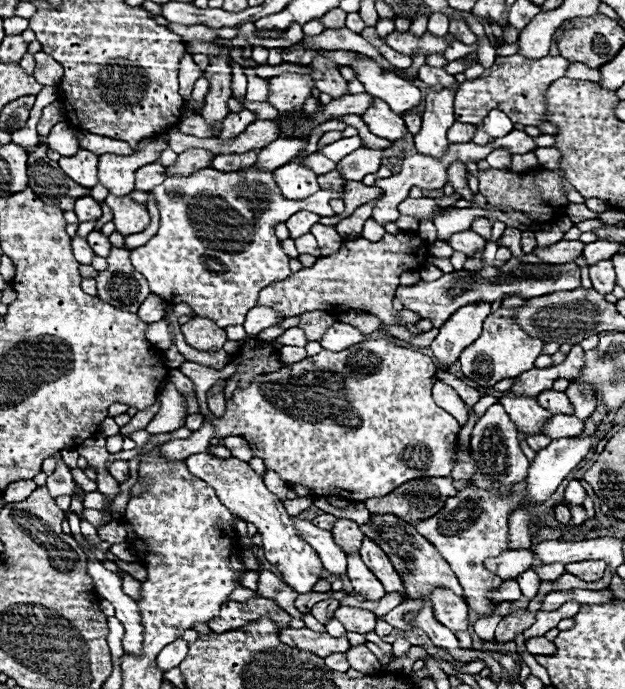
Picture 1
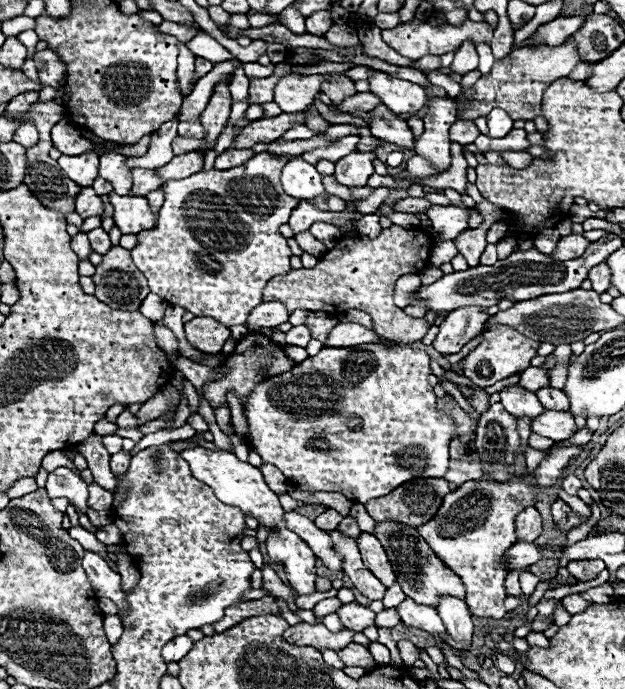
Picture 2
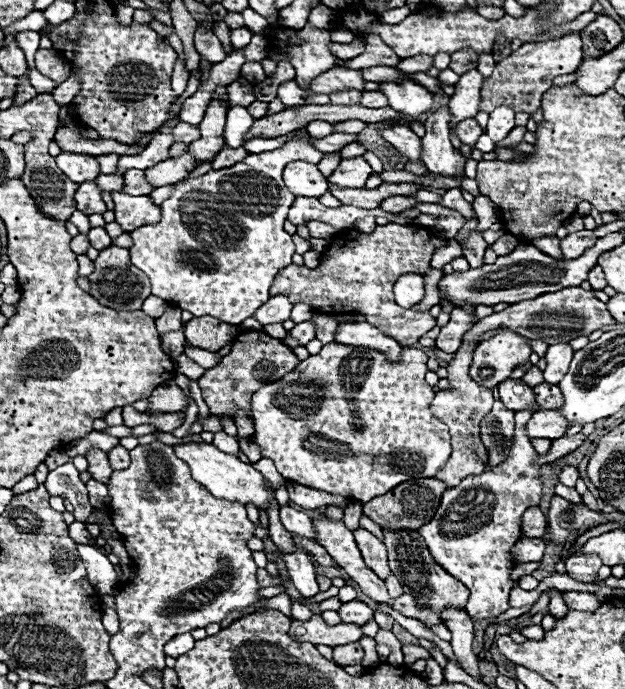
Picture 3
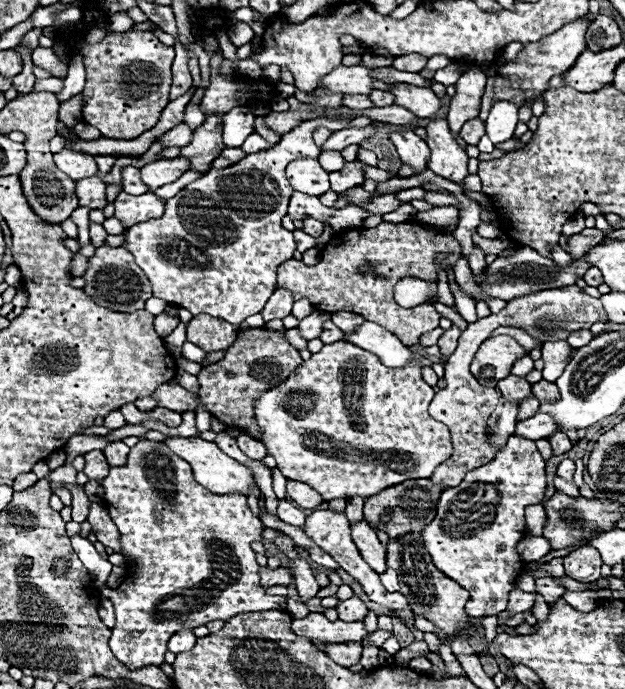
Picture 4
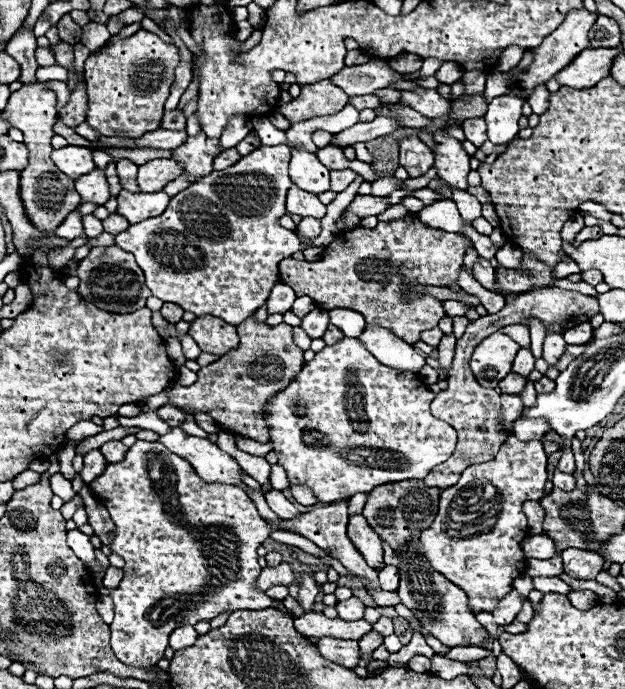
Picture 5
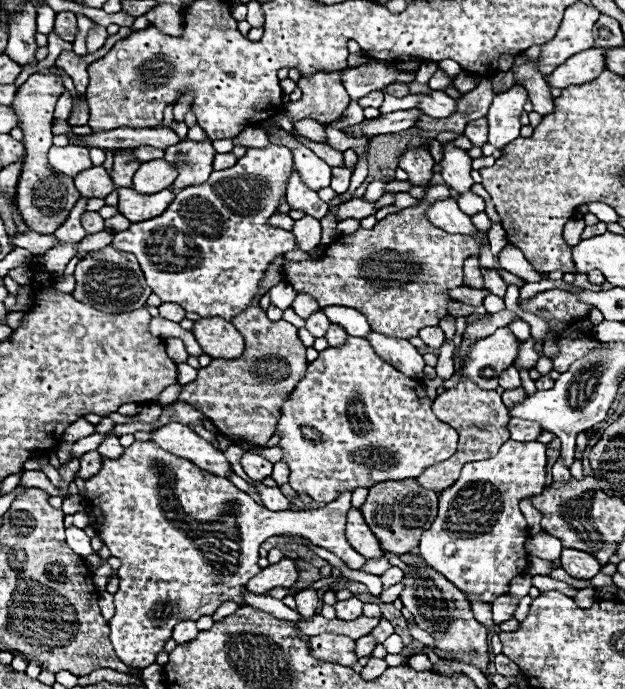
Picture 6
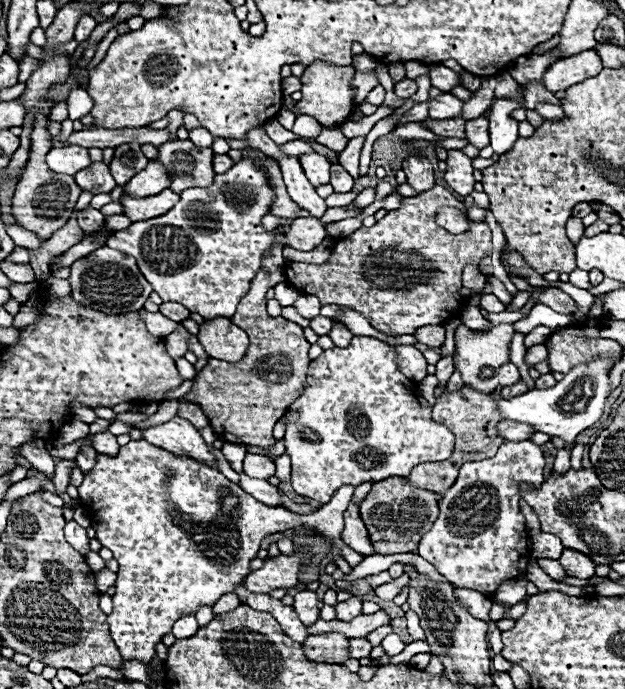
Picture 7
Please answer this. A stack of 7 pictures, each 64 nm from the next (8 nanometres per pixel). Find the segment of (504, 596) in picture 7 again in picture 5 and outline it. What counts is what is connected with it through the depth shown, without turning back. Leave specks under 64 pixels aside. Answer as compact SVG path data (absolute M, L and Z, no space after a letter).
M520 576L520 578L516 578L516 582L512 584L512 588L514 588L516 592L520 592L522 596L528 596L530 590L534 588L534 586L532 586L532 578L530 578L530 576Z

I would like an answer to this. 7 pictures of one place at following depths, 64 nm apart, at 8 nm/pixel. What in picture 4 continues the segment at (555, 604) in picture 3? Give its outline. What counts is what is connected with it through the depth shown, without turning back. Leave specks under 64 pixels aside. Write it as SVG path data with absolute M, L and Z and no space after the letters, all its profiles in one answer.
M544 576L544 578L536 578L536 592L542 594L546 598L546 602L554 602L554 598L564 596L566 588L552 576Z

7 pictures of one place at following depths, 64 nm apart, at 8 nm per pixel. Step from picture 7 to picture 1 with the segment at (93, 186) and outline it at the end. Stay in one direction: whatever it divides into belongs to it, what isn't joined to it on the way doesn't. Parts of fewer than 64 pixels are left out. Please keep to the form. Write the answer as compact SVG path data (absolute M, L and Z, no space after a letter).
M90 194L76 200L74 212L76 212L76 216L80 218L80 222L86 222L86 220L98 220L98 218L102 216L100 204L98 204Z

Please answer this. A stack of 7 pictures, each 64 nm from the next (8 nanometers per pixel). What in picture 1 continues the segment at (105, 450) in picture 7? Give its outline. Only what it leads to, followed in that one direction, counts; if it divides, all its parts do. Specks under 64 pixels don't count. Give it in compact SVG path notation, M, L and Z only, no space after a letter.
M114 460L112 466L110 466L110 474L118 480L118 482L126 482L128 476L130 476L130 470L128 470L128 460Z

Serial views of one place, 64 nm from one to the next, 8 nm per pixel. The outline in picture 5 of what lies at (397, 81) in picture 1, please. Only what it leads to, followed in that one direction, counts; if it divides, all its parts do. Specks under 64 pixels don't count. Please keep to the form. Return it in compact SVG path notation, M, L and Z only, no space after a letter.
M418 88L412 92L402 92L402 100L410 104L416 112L420 112L426 118L440 118L450 112L450 100L442 98L436 90L428 88Z

